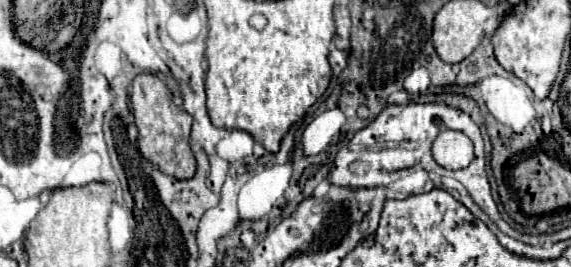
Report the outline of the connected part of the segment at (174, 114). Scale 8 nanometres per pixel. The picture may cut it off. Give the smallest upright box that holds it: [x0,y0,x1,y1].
[131,74,195,178]

